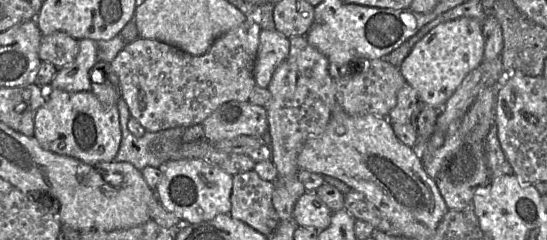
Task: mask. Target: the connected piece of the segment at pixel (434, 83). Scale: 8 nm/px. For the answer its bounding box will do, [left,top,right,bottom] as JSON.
[400,17,484,110]

